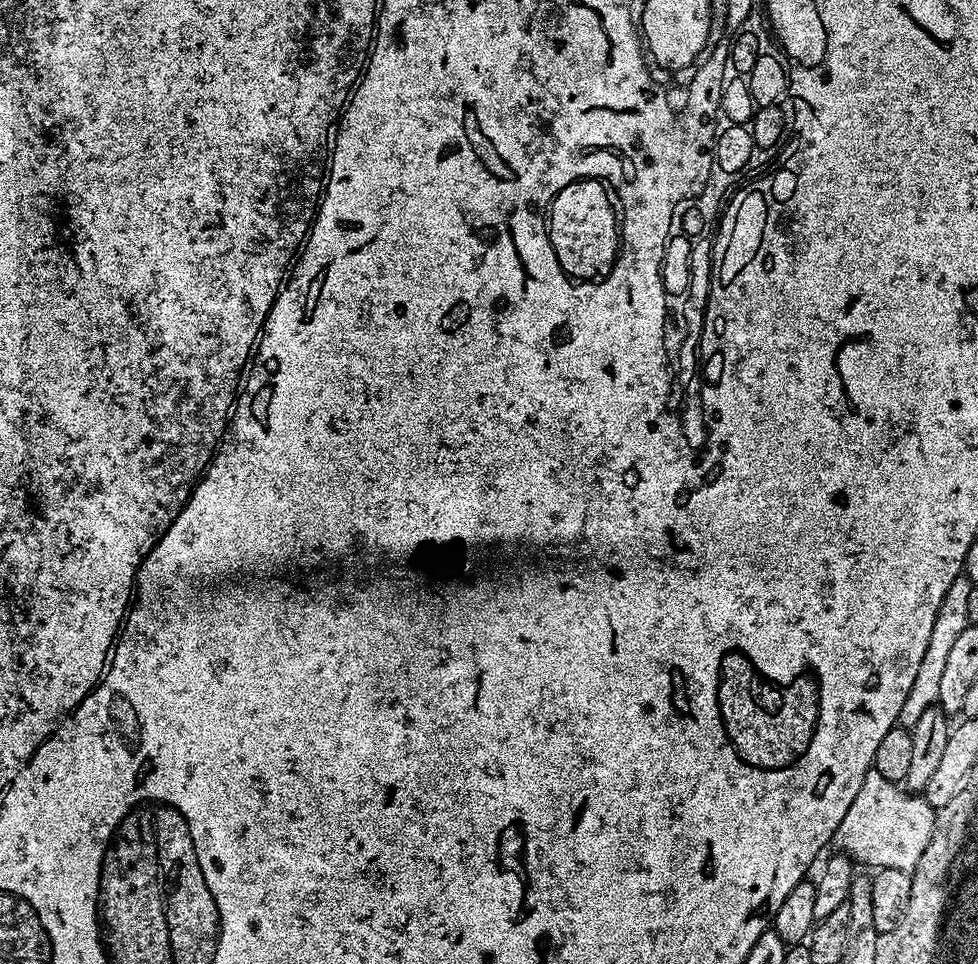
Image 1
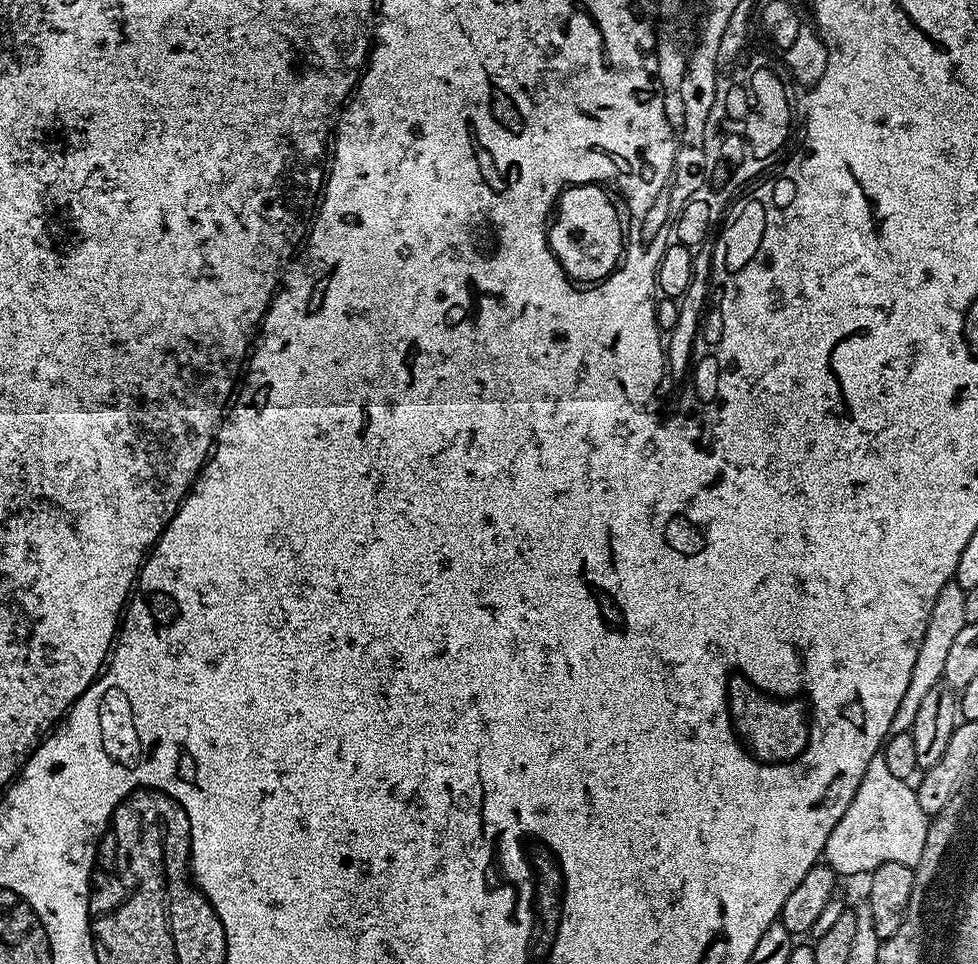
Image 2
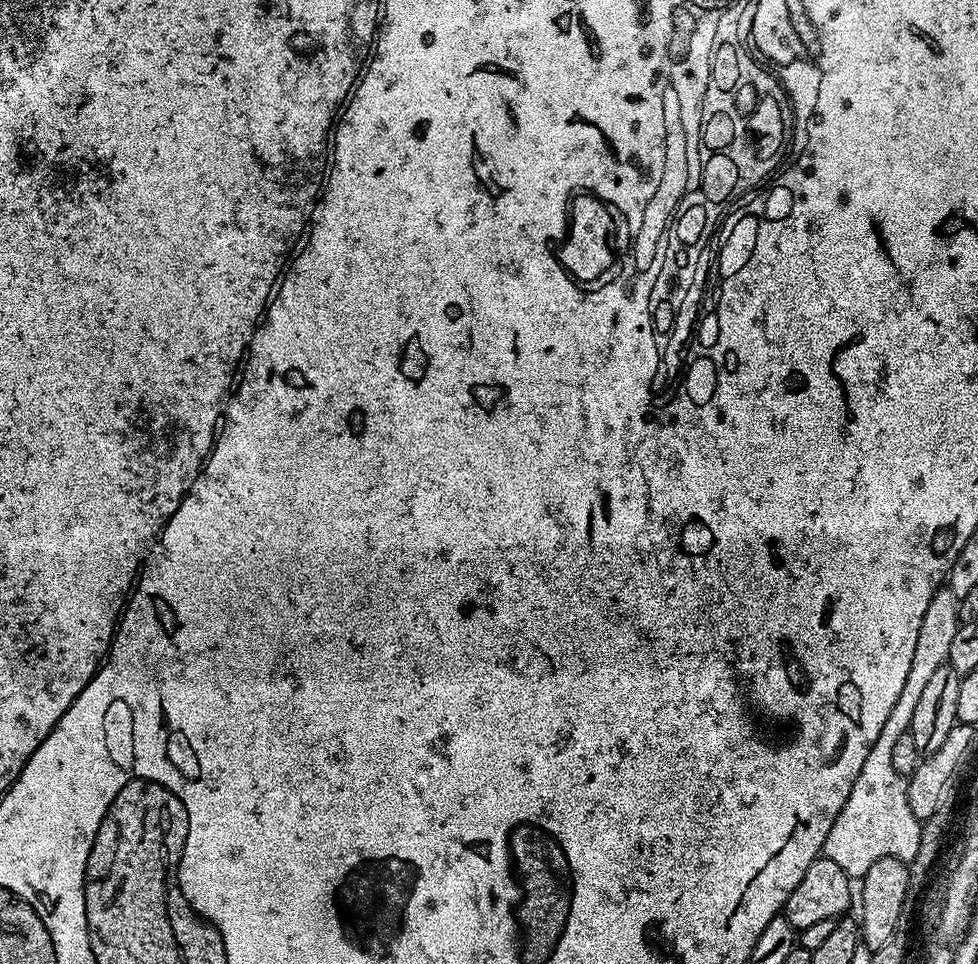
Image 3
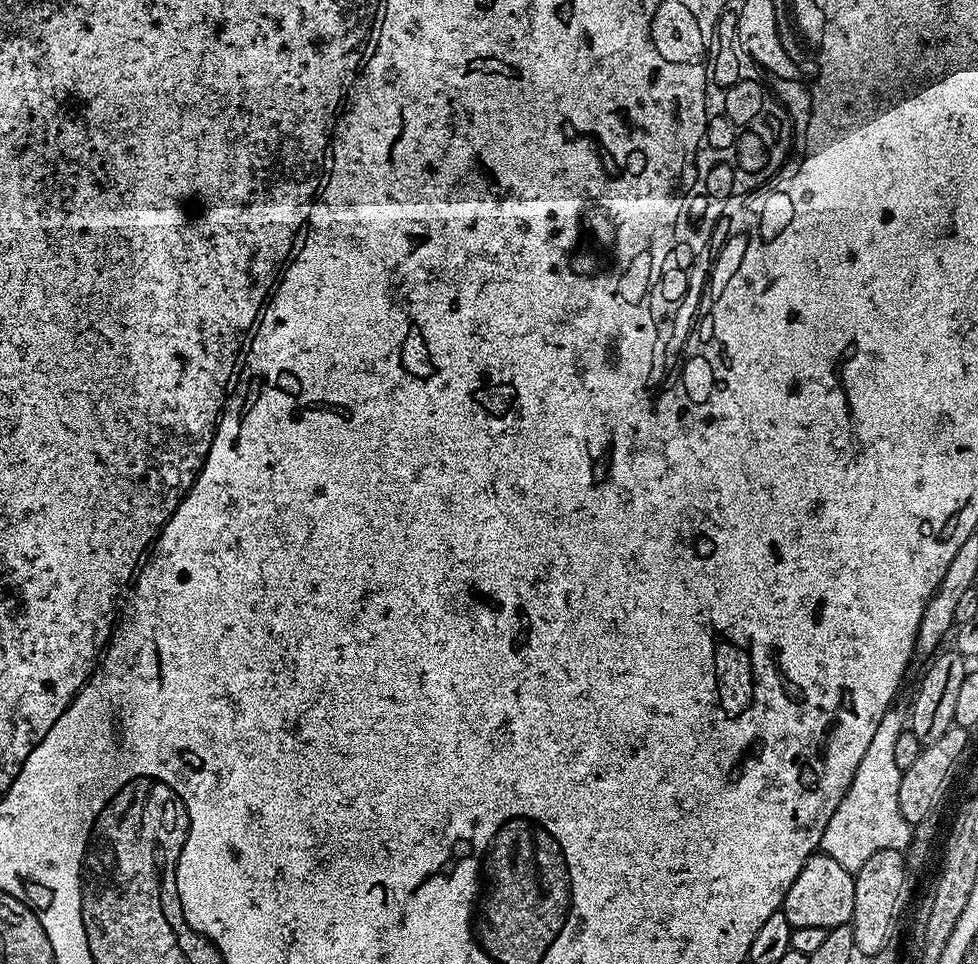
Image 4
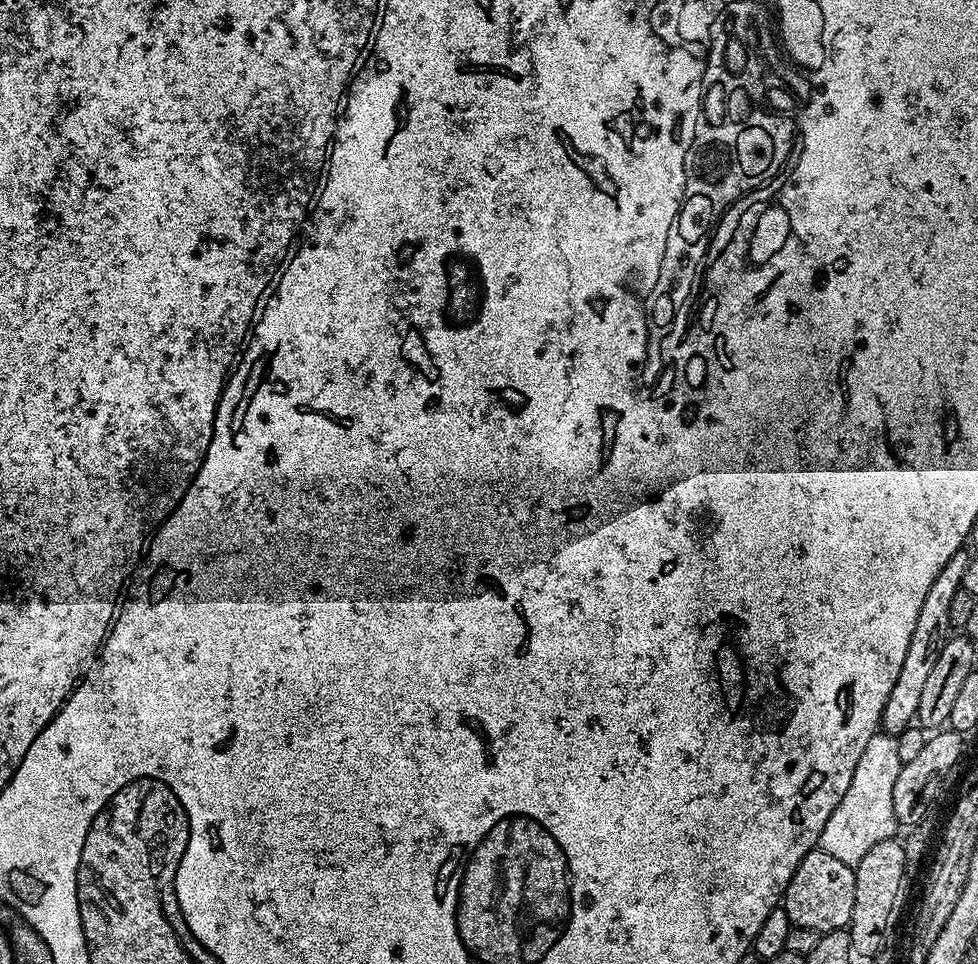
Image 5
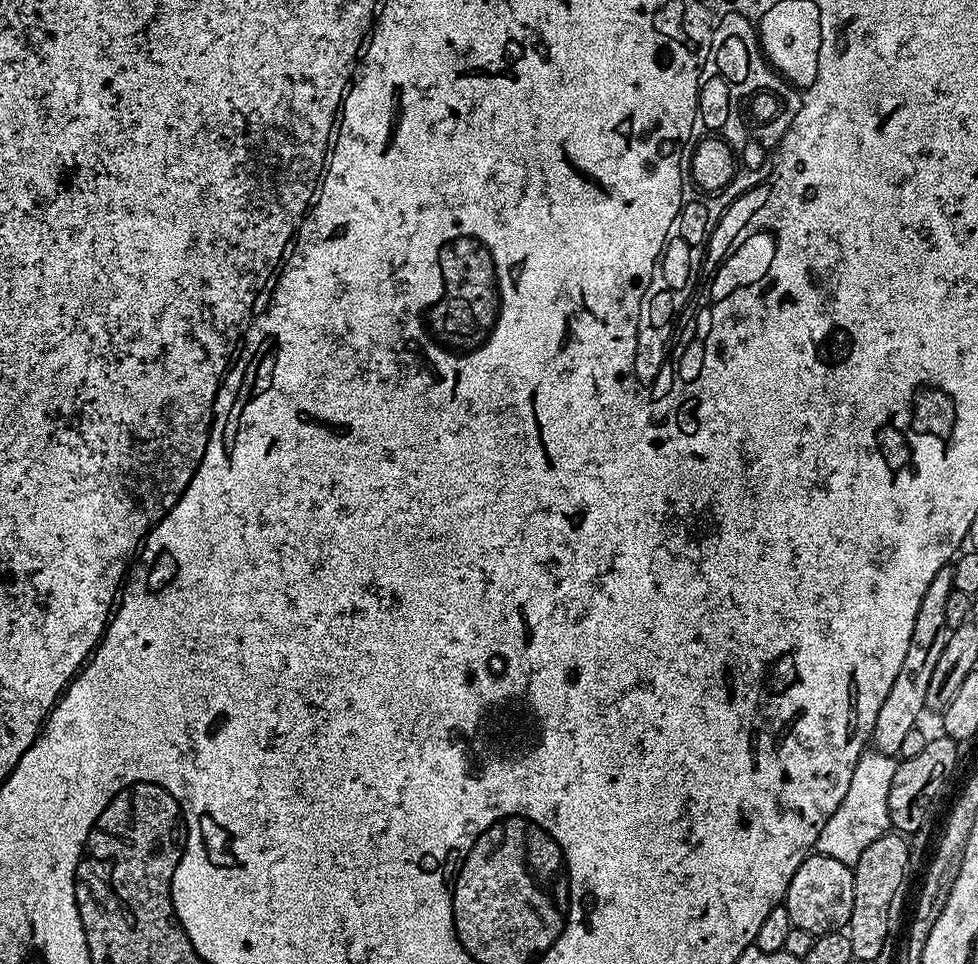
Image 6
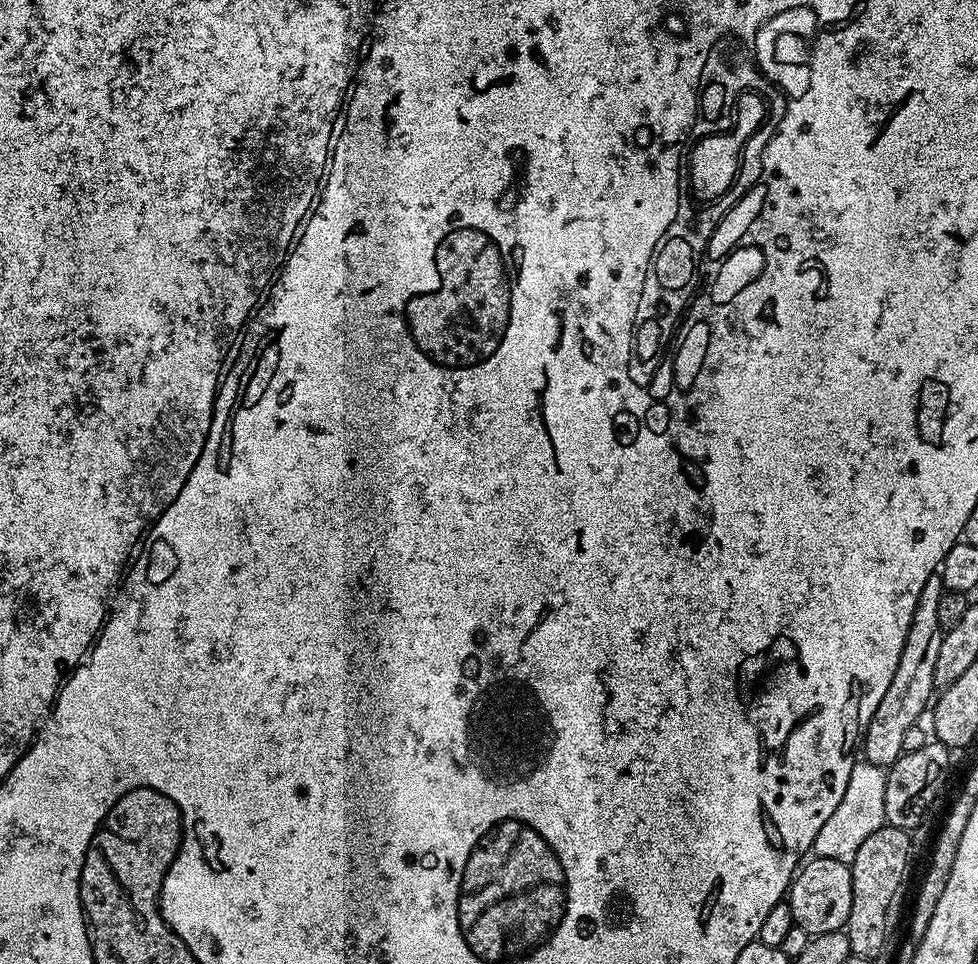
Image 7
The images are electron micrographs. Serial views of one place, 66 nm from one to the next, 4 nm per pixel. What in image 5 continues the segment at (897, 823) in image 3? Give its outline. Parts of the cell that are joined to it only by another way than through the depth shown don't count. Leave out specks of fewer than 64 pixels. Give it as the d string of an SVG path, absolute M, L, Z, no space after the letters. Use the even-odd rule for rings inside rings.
M877 730L866 742L858 766L854 766L854 778L850 790L842 794L842 802L834 806L834 814L826 818L826 826L820 835L818 847L826 854L838 858L838 862L856 865L878 842L886 842L897 835L898 825L894 814L894 781L898 778L901 762L898 758L898 742L895 736Z

